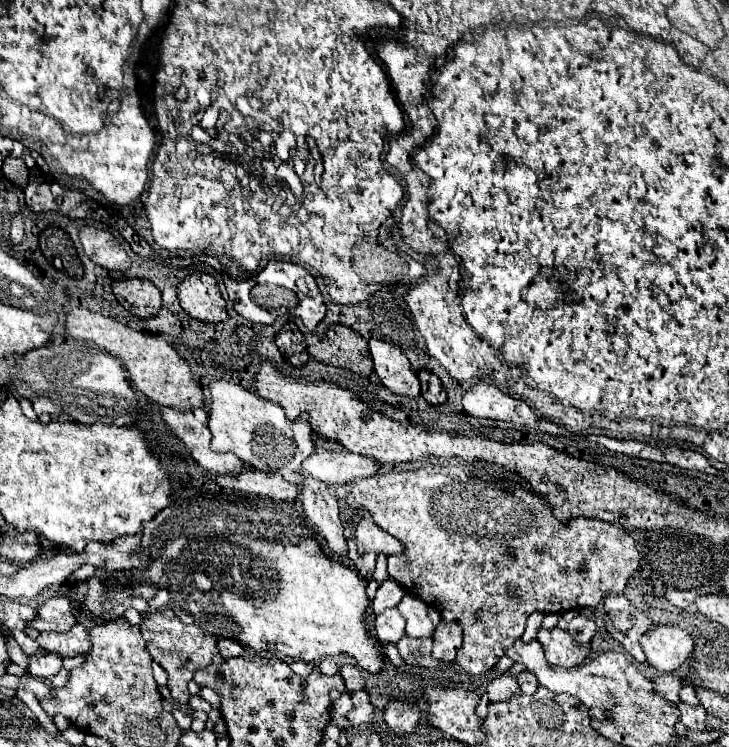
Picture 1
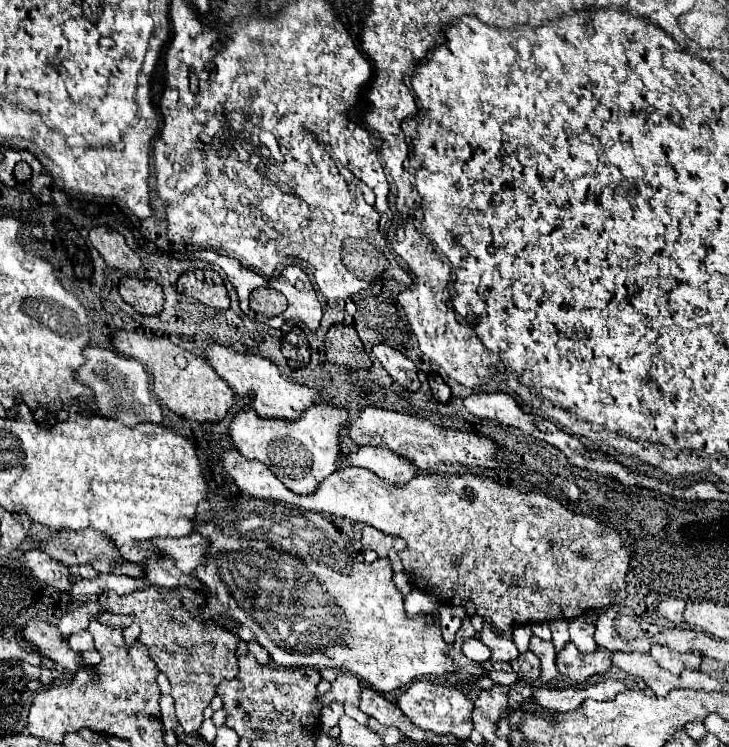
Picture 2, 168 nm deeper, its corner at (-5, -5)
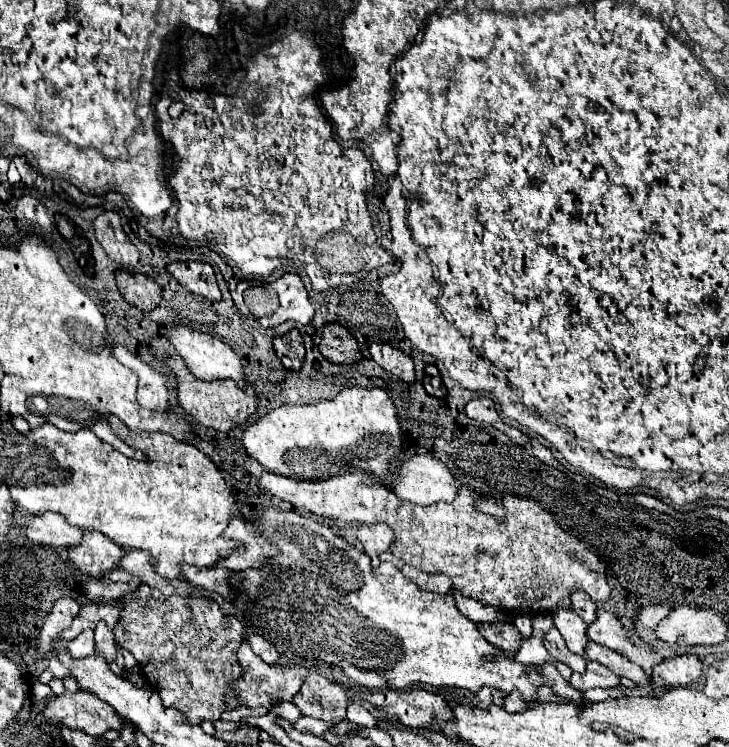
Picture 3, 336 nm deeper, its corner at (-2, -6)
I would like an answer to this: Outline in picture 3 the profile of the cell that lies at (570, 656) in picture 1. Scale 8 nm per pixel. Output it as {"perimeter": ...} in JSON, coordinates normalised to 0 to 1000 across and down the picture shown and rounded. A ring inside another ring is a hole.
{"perimeter":[[[805,886],[805,900],[786,902],[783,918],[794,926],[811,924],[811,921],[846,921],[849,905],[844,905],[841,900],[835,900],[830,892],[819,889],[819,886]]]}

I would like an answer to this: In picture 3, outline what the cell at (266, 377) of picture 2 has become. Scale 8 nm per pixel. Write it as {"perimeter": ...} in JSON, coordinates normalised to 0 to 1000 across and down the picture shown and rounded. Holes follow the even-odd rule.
{"perimeter":[[[240,436],[232,447],[232,458],[240,466],[240,471],[254,482],[254,487],[259,490],[259,495],[276,506],[276,509],[303,509],[314,506],[328,514],[336,517],[336,503],[333,503],[333,493],[331,493],[331,481],[314,463],[309,463],[309,458],[292,452],[284,444],[273,444],[257,436]]]}

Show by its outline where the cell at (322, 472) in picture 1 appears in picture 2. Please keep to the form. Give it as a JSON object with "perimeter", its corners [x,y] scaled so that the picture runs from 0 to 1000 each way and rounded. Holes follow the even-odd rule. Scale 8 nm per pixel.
{"perimeter":[[[494,598],[491,604],[466,612],[464,628],[472,625],[499,625],[532,647],[554,647],[573,633],[562,617],[543,612],[538,604],[521,598]]]}

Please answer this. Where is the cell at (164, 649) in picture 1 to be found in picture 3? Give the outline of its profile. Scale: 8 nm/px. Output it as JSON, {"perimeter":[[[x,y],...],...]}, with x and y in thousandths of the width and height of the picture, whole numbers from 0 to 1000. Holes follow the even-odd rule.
{"perimeter":[[[199,782],[191,784],[185,795],[169,801],[166,827],[155,843],[158,857],[185,878],[191,900],[196,902],[202,916],[221,932],[221,940],[226,945],[248,950],[265,969],[276,969],[278,964],[295,967],[309,953],[311,929],[314,924],[320,924],[320,913],[333,905],[325,884],[333,846],[333,835],[322,825],[306,822],[298,806],[284,806],[281,801],[224,798],[218,790],[210,790]]]}

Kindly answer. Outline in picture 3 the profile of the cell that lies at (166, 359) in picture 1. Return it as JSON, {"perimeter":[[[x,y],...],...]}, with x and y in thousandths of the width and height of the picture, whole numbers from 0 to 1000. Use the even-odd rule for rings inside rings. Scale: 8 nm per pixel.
{"perimeter":[[[243,474],[226,477],[226,485],[243,503],[246,541],[251,544],[251,549],[259,557],[265,557],[265,562],[270,568],[278,568],[278,570],[300,576],[300,578],[311,578],[328,568],[336,568],[342,562],[342,557],[347,557],[355,549],[355,530],[344,514],[339,514],[331,522],[320,509],[289,509],[289,511],[273,509],[262,501],[262,495],[254,490],[254,485],[248,485],[248,479],[243,479]]]}

